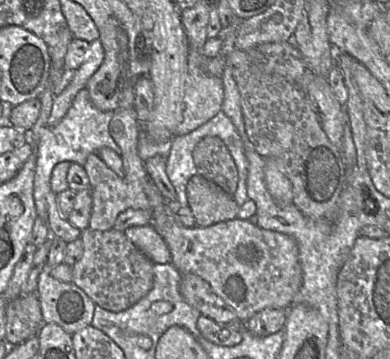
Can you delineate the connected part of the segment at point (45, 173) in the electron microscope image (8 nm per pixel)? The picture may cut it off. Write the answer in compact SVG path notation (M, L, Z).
M86 88L81 89L73 99L65 116L54 126L42 129L38 141L37 160L34 176L34 202L38 216L47 223L47 195L52 192L50 179L53 168L60 162L77 163L84 165L90 154L96 154L101 148L109 148L121 155L121 149L109 132L109 123L114 111L100 111L94 107Z

